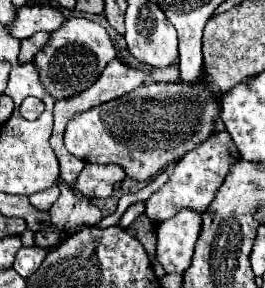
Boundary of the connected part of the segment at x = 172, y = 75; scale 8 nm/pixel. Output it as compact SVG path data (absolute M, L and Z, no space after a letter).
M113 59L113 61L105 67L105 71L101 73L101 77L95 81L93 87L89 87L87 91L75 95L75 97L71 97L71 99L61 99L61 101L57 101L57 103L55 103L55 111L53 111L53 115L55 115L55 125L53 125L53 135L51 135L51 147L53 147L53 151L55 151L57 159L59 159L61 173L65 173L65 175L73 175L73 173L75 173L75 175L77 175L77 173L83 171L83 167L85 167L85 161L79 159L79 157L75 157L75 155L71 155L71 153L65 149L65 145L63 145L65 127L67 127L67 123L69 123L77 113L89 111L91 107L97 107L97 105L103 105L103 103L107 103L107 101L111 101L111 99L117 99L117 97L121 97L121 95L127 95L129 91L133 91L135 87L143 85L143 81L149 81L149 79L151 79L151 81L175 83L175 81L179 81L179 71L177 71L177 69L179 69L177 65L171 65L171 67L165 67L165 69L151 69L151 73L149 73L149 71L143 73L143 69L131 69L131 67L123 65L119 59Z

